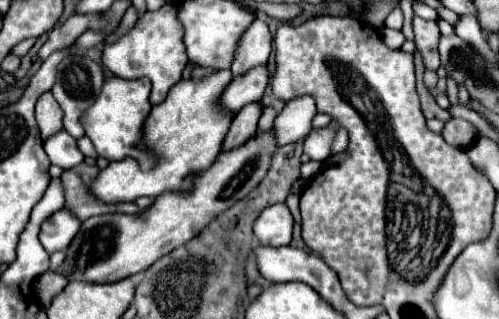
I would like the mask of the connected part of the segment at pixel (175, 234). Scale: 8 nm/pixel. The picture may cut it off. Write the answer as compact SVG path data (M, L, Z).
M264 132L250 138L246 144L224 152L214 164L196 178L190 194L166 192L156 202L138 214L100 214L82 222L78 234L66 248L66 260L56 270L68 280L106 284L118 282L132 274L146 270L160 256L186 244L194 238L216 214L230 208L234 202L244 198L256 184L266 176L270 156L276 152L274 136Z

